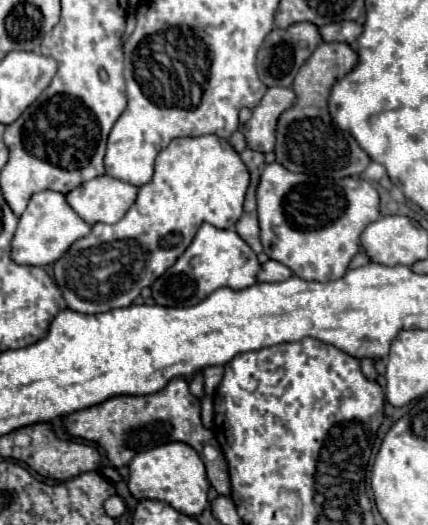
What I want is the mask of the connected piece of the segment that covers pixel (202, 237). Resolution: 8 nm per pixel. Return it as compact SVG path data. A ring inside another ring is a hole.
M202 224L188 250L152 284L152 298L160 306L194 306L218 288L226 286L232 290L244 290L256 284L258 270L260 262L256 254L234 230L220 230L212 224Z

